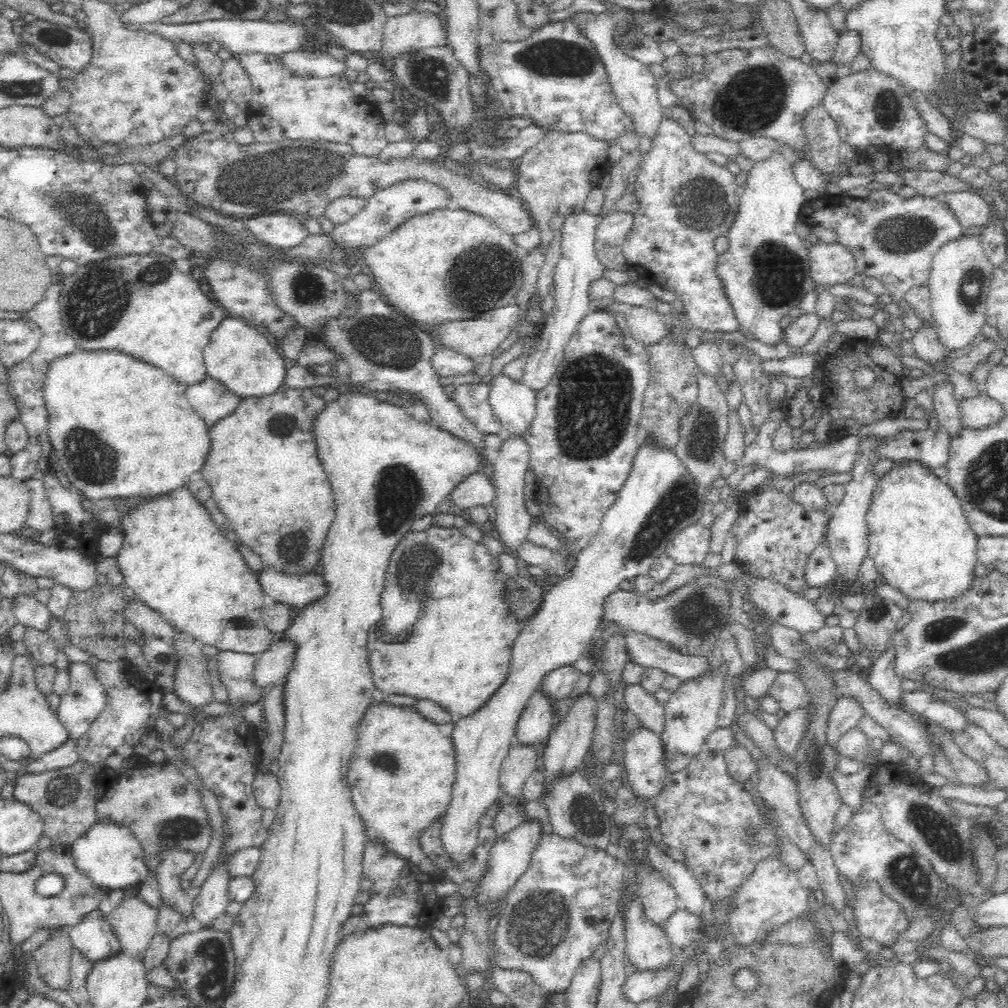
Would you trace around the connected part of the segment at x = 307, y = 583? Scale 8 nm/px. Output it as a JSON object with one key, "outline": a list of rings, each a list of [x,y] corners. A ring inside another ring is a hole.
{"outline":[[[270,568],[259,574],[259,583],[269,602],[291,602],[296,606],[307,607],[328,596],[329,580],[325,574],[284,575]]]}

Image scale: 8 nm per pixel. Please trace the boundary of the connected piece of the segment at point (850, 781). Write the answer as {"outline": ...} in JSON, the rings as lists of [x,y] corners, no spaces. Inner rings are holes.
{"outline":[[[863,766],[856,774],[851,774],[848,778],[838,772],[834,775],[838,783],[838,791],[842,794],[842,803],[846,803],[852,811],[862,812],[866,796],[863,795],[863,788],[869,785],[872,767]]]}

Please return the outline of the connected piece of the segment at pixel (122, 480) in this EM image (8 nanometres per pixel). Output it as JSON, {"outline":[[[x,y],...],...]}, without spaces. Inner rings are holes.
{"outline":[[[96,350],[96,352],[82,352],[82,354],[77,352],[70,354],[70,356],[58,358],[55,361],[50,366],[50,370],[48,370],[46,386],[44,386],[43,391],[49,416],[46,430],[49,433],[54,451],[58,455],[58,459],[60,459],[61,475],[70,487],[80,490],[91,500],[94,500],[94,498],[95,500],[114,498],[116,496],[120,498],[144,497],[154,499],[185,488],[184,484],[188,482],[188,478],[194,472],[202,470],[206,457],[210,454],[210,448],[212,448],[212,438],[205,420],[197,412],[194,412],[194,408],[190,406],[190,401],[186,396],[186,385],[175,382],[164,374],[162,370],[151,365],[148,366],[148,362],[134,360],[134,358],[126,356],[126,354],[116,351]]]}

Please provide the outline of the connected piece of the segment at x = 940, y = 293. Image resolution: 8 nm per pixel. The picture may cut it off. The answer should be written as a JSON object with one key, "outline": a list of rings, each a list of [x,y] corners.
{"outline":[[[960,237],[947,242],[934,255],[929,274],[931,314],[937,338],[945,355],[970,348],[986,321],[987,294],[992,280],[992,266],[984,254],[978,237]]]}

